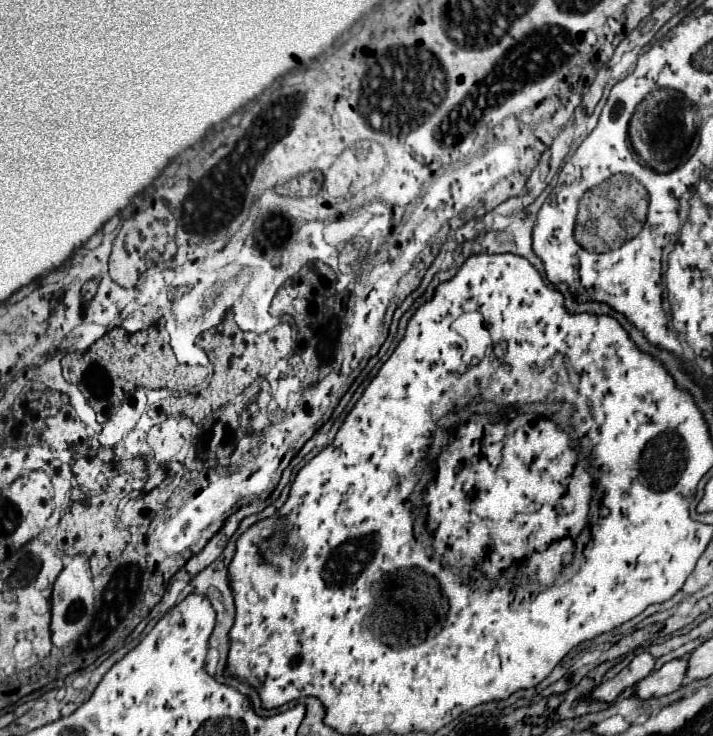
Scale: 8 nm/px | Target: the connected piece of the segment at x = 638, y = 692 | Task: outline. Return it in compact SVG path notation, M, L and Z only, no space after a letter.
M674 659L650 673L648 677L640 679L634 685L634 695L638 699L652 699L668 695L684 683L684 671L686 671L686 659Z

